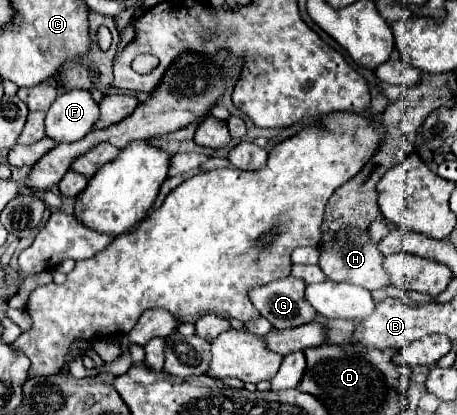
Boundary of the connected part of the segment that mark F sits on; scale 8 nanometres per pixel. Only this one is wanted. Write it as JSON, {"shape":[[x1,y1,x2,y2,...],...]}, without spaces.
{"shape":[[88,90,60,92,46,112,46,136,56,142,82,140,100,118,100,108]]}

